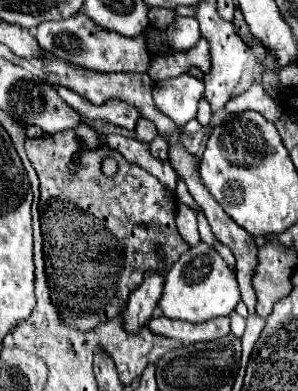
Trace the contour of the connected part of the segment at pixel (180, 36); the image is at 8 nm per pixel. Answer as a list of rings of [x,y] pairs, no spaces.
[[[175,17],[167,27],[167,37],[173,49],[191,49],[201,37],[199,23],[193,17]]]

